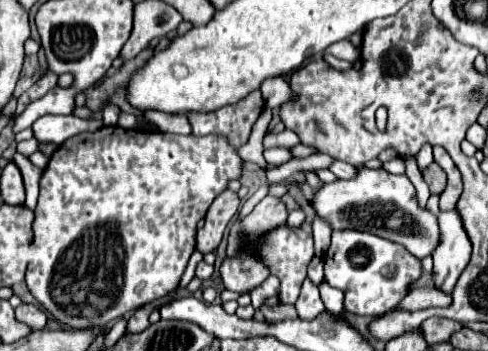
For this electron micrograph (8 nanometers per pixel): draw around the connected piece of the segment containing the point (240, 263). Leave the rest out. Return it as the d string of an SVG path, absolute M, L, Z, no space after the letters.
M248 250L238 258L226 258L220 268L220 274L224 280L224 288L238 294L250 292L270 276L268 268L256 258L256 254Z

